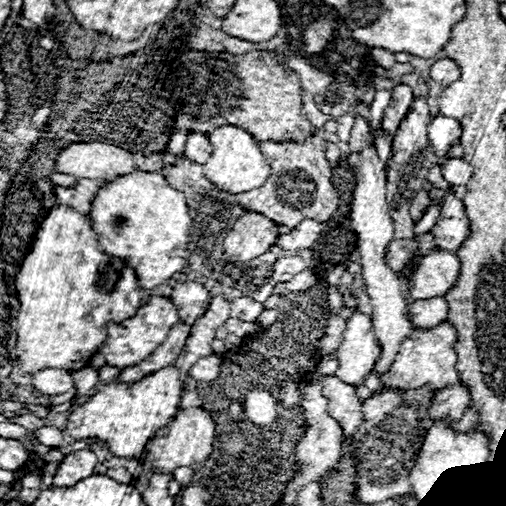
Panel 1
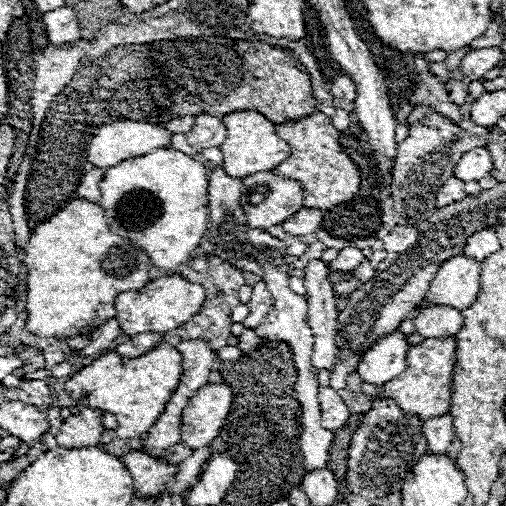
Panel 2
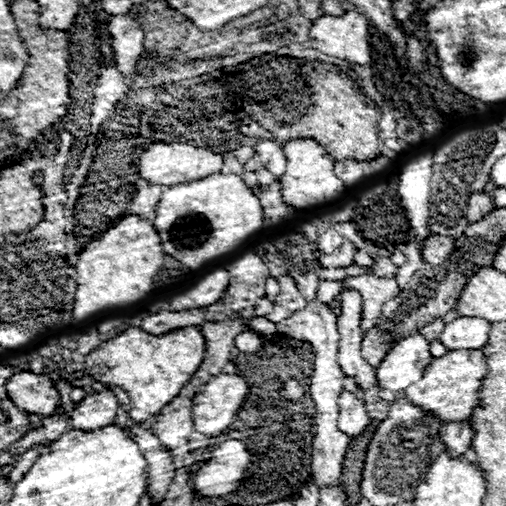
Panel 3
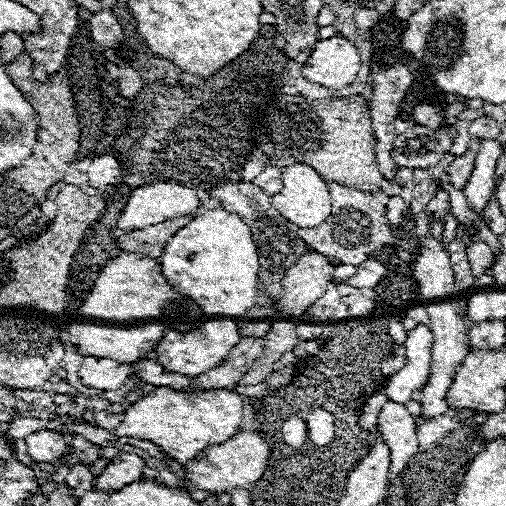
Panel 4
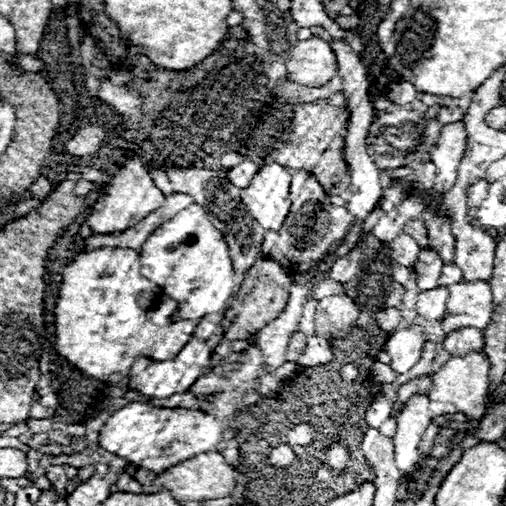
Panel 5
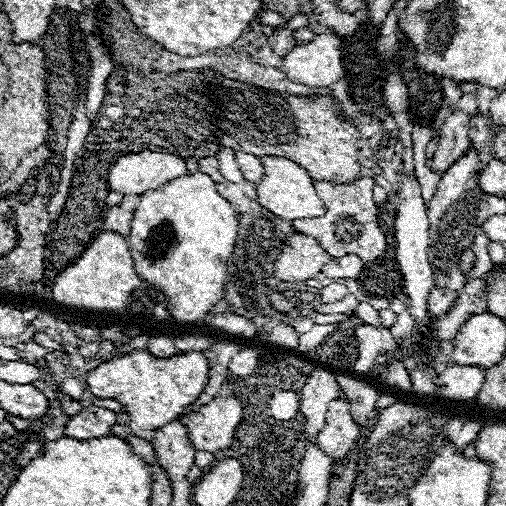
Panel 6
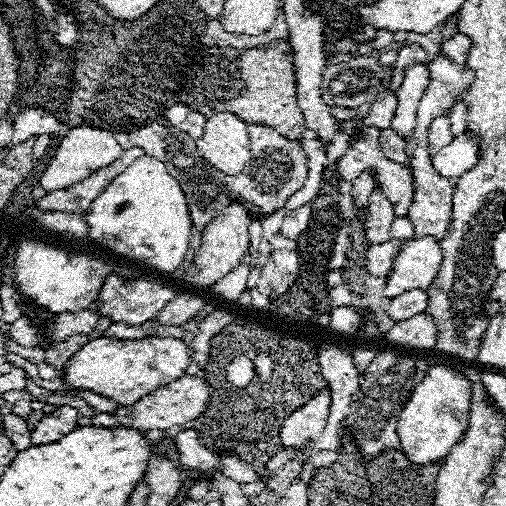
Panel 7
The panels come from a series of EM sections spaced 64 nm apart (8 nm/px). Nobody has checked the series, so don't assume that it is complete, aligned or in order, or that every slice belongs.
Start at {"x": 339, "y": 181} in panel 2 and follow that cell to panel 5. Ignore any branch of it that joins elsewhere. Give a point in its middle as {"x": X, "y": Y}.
{"x": 314, "y": 226}

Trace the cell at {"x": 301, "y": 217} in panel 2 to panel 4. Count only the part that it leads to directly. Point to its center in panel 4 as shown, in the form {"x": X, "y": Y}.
{"x": 370, "y": 274}

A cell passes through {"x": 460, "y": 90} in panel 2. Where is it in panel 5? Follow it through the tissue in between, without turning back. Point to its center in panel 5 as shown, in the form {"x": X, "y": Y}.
{"x": 449, "y": 114}

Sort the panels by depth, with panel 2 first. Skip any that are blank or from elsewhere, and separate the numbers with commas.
2, 3, 6, 1, 4, 7, 5

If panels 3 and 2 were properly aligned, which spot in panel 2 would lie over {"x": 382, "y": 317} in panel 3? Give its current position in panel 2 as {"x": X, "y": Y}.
{"x": 354, "y": 307}

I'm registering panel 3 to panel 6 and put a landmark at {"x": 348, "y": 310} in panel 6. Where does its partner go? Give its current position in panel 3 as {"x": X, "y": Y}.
{"x": 350, "y": 266}

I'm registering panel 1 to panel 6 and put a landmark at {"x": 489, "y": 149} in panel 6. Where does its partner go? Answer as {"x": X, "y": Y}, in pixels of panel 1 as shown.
{"x": 437, "y": 106}

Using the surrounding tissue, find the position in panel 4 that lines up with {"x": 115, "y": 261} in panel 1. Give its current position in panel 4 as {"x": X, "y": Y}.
{"x": 180, "y": 300}

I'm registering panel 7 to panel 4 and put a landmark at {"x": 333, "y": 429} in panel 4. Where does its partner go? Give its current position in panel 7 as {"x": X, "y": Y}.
{"x": 275, "y": 369}

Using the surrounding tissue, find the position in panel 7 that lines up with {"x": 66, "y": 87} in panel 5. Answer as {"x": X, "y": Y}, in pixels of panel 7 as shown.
{"x": 33, "y": 33}

